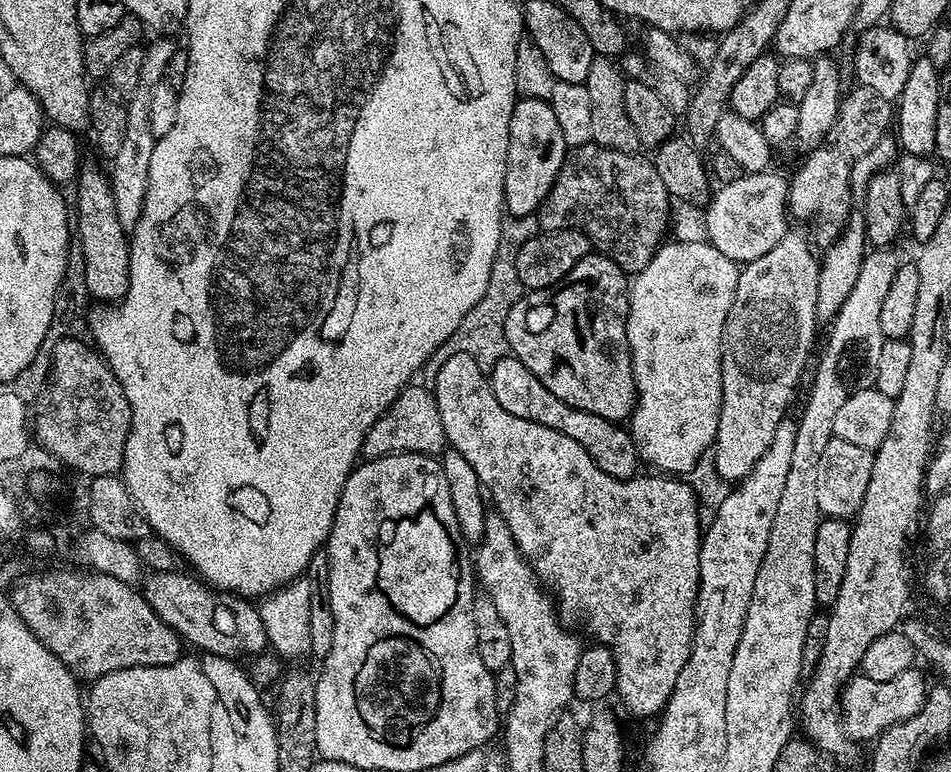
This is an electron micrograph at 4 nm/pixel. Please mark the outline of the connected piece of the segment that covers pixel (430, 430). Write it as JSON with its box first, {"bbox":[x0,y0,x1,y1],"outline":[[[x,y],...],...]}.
{"bbox":[360,383,446,460],"outline":[[[409,383],[402,389],[398,398],[370,426],[366,438],[360,447],[360,455],[364,460],[373,460],[379,456],[387,456],[389,452],[413,452],[433,458],[439,457],[446,445],[446,430],[442,426],[442,414],[438,414],[438,402],[435,395],[419,383]]]}

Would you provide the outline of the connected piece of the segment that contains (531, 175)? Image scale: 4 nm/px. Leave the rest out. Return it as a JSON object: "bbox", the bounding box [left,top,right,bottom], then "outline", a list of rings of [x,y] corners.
{"bbox":[504,99,566,216],"outline":[[[517,99],[514,110],[510,114],[510,138],[508,139],[508,161],[504,175],[504,207],[515,216],[531,216],[539,209],[546,194],[554,186],[558,170],[564,164],[566,145],[562,138],[562,130],[558,127],[558,118],[554,118],[554,110],[547,100]]]}

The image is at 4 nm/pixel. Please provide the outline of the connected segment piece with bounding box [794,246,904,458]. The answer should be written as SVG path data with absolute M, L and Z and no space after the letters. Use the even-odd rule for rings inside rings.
M889 246L872 248L866 252L856 283L831 323L832 330L816 366L810 394L800 418L797 417L796 420L794 454L797 458L816 458L822 454L834 436L834 417L850 392L873 387L874 367L878 366L879 351L885 342L878 317L894 274L904 262L904 256L898 249L899 247ZM851 374L852 380L849 382Z

